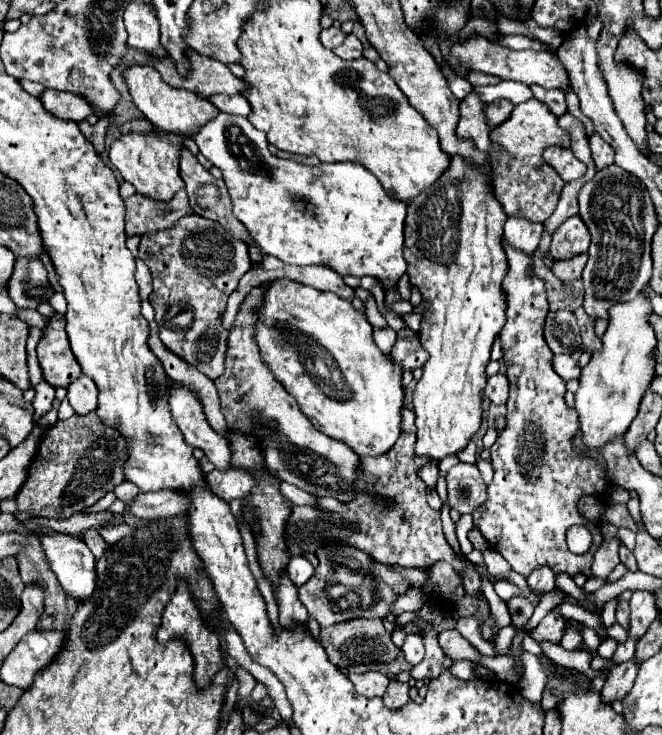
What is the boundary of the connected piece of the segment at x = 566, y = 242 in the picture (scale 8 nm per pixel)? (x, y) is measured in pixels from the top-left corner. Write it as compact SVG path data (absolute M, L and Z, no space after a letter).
M578 215L566 219L554 233L550 243L550 253L556 259L572 259L586 253L590 245L590 233Z

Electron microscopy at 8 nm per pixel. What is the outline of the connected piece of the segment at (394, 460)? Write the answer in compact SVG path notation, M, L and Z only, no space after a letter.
M402 411L402 435L394 449L380 457L362 459L360 477L356 481L356 499L346 505L344 515L324 515L312 507L294 507L286 525L286 543L290 555L314 553L320 545L346 543L364 549L374 561L400 567L428 569L438 561L448 561L460 575L466 571L466 561L458 557L446 543L440 511L428 507L426 485L416 477L416 469L426 461L414 455L416 423L414 411Z

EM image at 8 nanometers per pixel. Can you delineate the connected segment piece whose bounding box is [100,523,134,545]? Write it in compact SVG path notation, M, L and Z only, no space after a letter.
M114 525L114 527L106 527L106 529L102 529L100 531L100 535L102 535L102 539L108 543L108 545L112 545L112 543L116 543L118 539L122 539L122 537L128 537L130 533L134 531L134 527L130 527L130 525Z

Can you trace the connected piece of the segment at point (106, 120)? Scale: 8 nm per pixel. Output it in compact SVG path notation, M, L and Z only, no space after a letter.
M102 117L96 125L90 125L88 121L80 121L78 127L80 131L84 133L84 137L94 145L96 153L102 153L104 151L104 135L106 135L106 129L110 127L110 117Z

